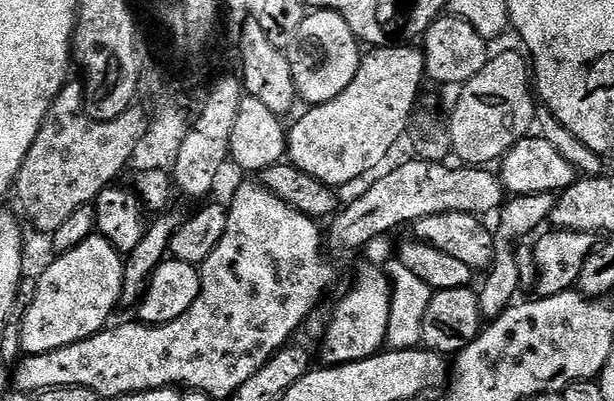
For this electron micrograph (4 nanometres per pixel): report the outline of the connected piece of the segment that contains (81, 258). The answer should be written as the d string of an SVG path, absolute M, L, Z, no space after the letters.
M86 238L71 250L63 250L43 274L37 275L36 300L22 317L22 346L27 355L52 352L90 338L107 329L114 309L122 300L123 255L109 239Z

